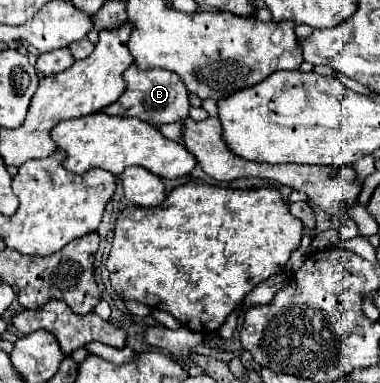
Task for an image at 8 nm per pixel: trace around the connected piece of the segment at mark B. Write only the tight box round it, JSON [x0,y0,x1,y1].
[103,65,189,125]

